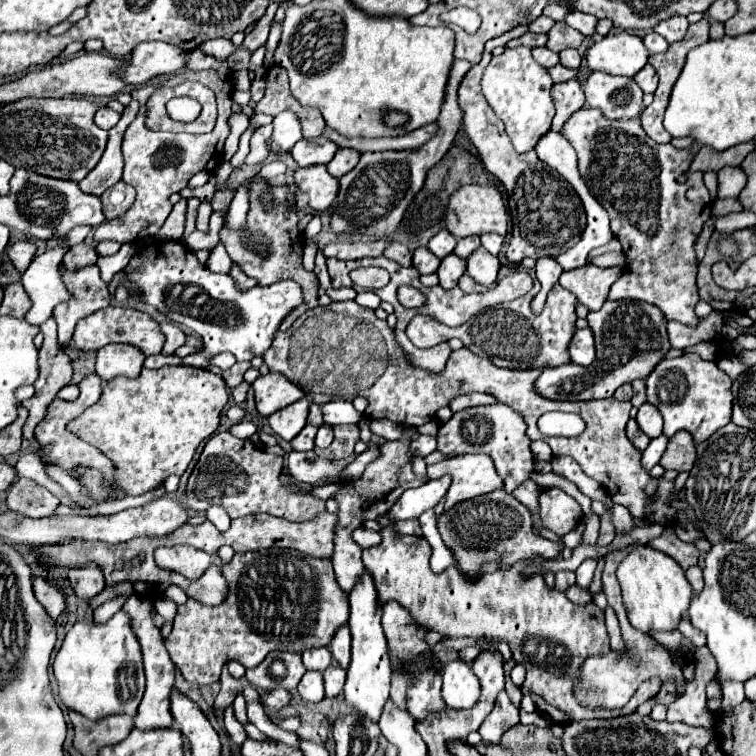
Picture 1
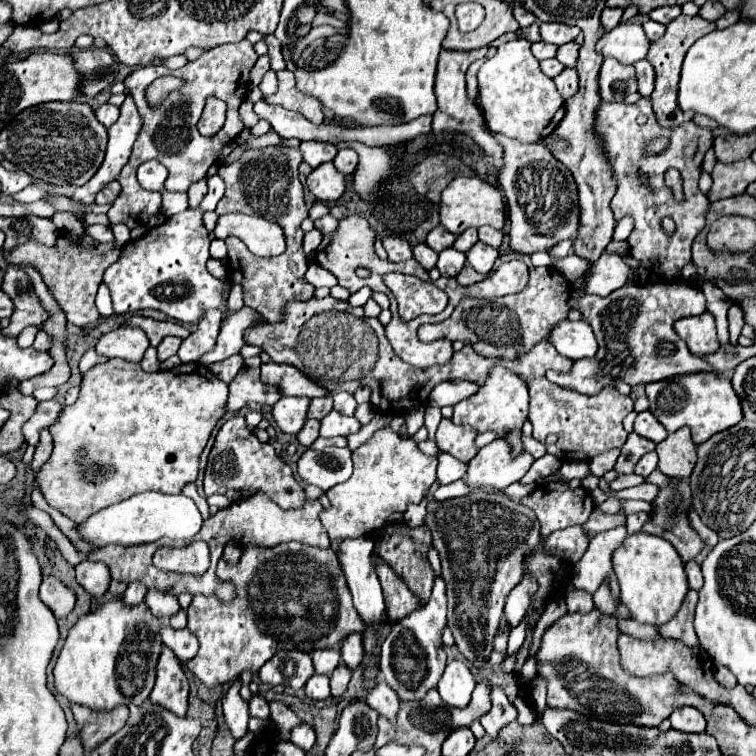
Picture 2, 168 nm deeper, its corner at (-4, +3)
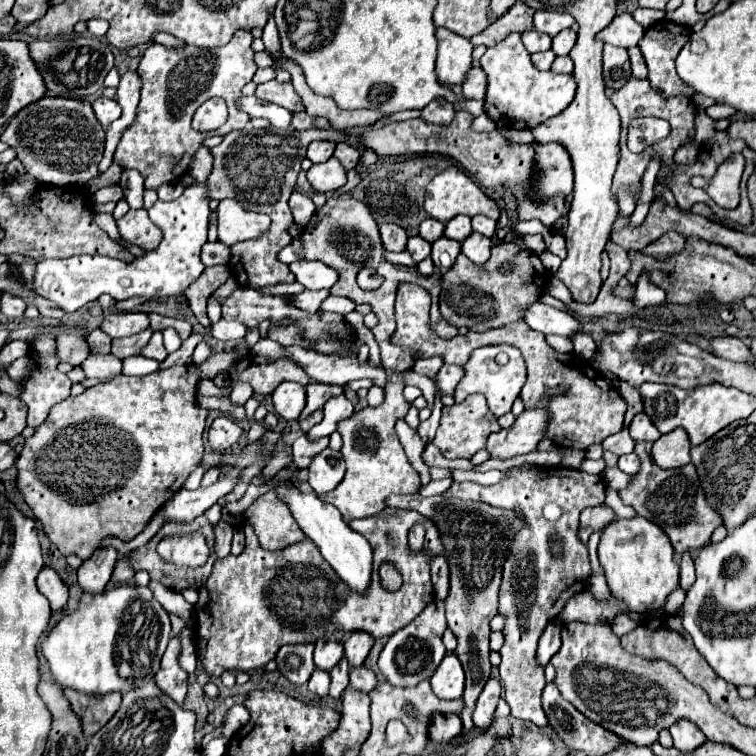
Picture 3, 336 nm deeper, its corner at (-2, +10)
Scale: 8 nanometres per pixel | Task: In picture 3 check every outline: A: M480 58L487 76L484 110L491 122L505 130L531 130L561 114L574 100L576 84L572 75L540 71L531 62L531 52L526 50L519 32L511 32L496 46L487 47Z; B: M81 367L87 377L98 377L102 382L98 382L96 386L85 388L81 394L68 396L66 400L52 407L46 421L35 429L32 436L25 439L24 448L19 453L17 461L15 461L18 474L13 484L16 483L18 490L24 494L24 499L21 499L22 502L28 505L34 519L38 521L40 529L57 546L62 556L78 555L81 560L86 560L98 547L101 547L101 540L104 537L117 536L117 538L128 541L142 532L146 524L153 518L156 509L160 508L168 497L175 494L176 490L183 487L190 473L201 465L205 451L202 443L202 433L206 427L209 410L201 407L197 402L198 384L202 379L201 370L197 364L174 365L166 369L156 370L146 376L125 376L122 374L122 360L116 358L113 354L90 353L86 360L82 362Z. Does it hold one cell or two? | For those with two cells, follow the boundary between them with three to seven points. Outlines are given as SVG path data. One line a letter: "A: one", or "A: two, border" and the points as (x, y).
A: one
B: one

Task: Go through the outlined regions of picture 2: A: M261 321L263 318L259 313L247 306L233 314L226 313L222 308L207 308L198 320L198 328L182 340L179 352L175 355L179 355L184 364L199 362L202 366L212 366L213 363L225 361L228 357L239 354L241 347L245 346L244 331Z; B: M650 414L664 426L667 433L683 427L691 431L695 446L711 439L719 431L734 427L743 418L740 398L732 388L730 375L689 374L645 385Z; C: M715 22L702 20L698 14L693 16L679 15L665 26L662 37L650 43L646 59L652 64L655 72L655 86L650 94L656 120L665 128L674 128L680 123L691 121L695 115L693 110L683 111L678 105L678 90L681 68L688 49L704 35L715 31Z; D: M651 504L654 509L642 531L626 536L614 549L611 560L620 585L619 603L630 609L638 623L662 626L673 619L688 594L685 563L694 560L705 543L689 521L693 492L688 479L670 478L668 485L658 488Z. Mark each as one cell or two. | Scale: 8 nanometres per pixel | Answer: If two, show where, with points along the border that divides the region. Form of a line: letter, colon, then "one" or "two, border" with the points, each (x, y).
A: two, border (224, 311), (214, 344), (199, 361)
B: one
C: one
D: two, border (642, 530), (664, 538), (673, 547), (684, 564)

